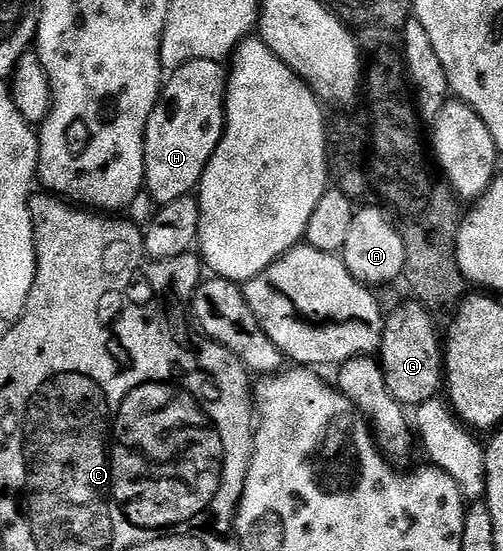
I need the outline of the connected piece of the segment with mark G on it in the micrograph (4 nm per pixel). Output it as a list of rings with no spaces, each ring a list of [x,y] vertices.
[[[410,302],[397,309],[390,317],[386,317],[381,335],[381,349],[379,361],[387,380],[388,391],[396,398],[397,402],[407,408],[421,406],[427,400],[438,395],[439,386],[443,384],[443,352],[441,342],[433,328],[434,321],[425,308],[417,302]]]

